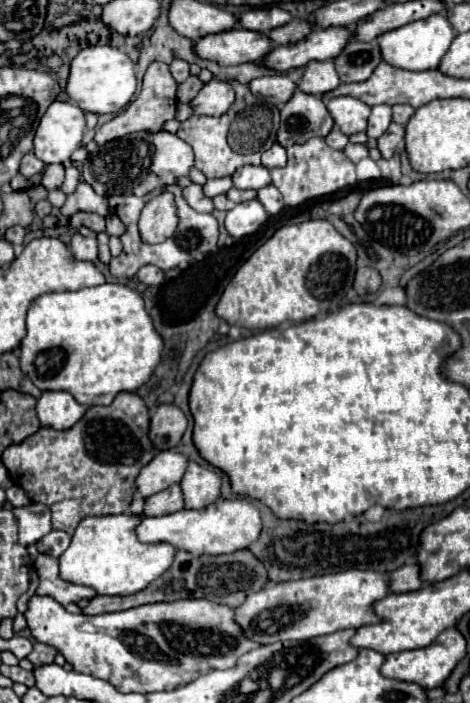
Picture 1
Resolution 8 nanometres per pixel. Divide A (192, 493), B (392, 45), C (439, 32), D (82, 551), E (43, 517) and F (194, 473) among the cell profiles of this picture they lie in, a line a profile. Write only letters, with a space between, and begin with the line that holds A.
A F
B C
D
E

